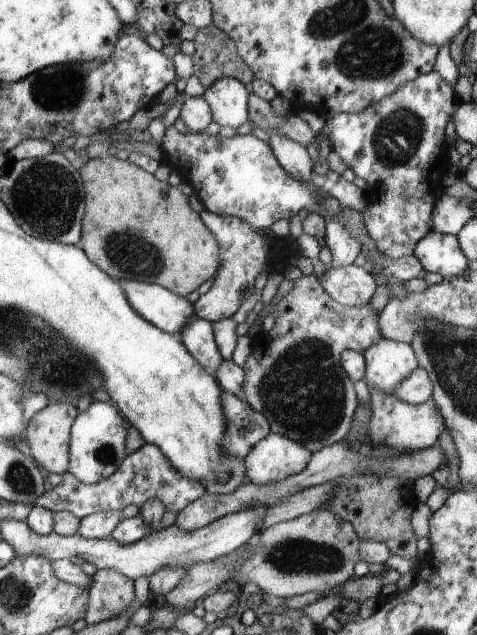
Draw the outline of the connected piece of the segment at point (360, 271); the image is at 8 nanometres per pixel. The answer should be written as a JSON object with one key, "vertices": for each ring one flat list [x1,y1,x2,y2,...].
{"vertices":[[355,264,346,267,332,266,318,279,333,300,350,307,369,305,377,288,374,273]]}

